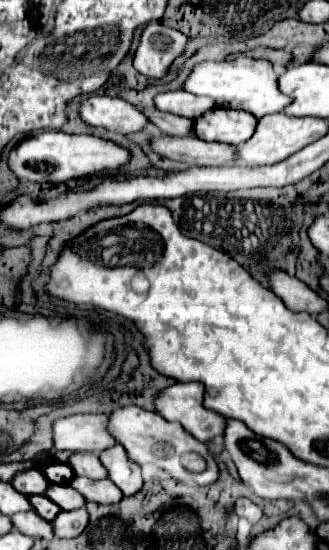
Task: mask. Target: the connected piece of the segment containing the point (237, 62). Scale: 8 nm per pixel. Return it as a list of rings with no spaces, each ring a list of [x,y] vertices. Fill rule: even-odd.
[[[236,57],[236,59],[222,59],[222,61],[200,61],[192,67],[188,79],[184,81],[184,91],[194,95],[212,97],[218,107],[224,109],[242,109],[252,113],[254,117],[264,117],[268,113],[278,113],[288,105],[288,97],[280,93],[276,85],[276,73],[272,63],[250,59],[250,57]]]

